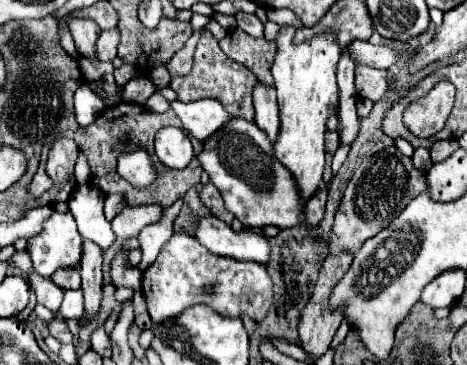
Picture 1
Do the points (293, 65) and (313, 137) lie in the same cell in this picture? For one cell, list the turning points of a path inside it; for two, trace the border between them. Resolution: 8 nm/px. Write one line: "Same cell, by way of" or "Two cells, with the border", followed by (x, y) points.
Same cell, by way of (302, 100)

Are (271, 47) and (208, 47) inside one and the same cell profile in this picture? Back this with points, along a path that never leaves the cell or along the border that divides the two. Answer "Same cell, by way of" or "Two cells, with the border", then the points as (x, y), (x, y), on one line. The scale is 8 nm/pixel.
Two cells, with the border (219, 41), (221, 50), (231, 60), (247, 66), (255, 74), (258, 81)

